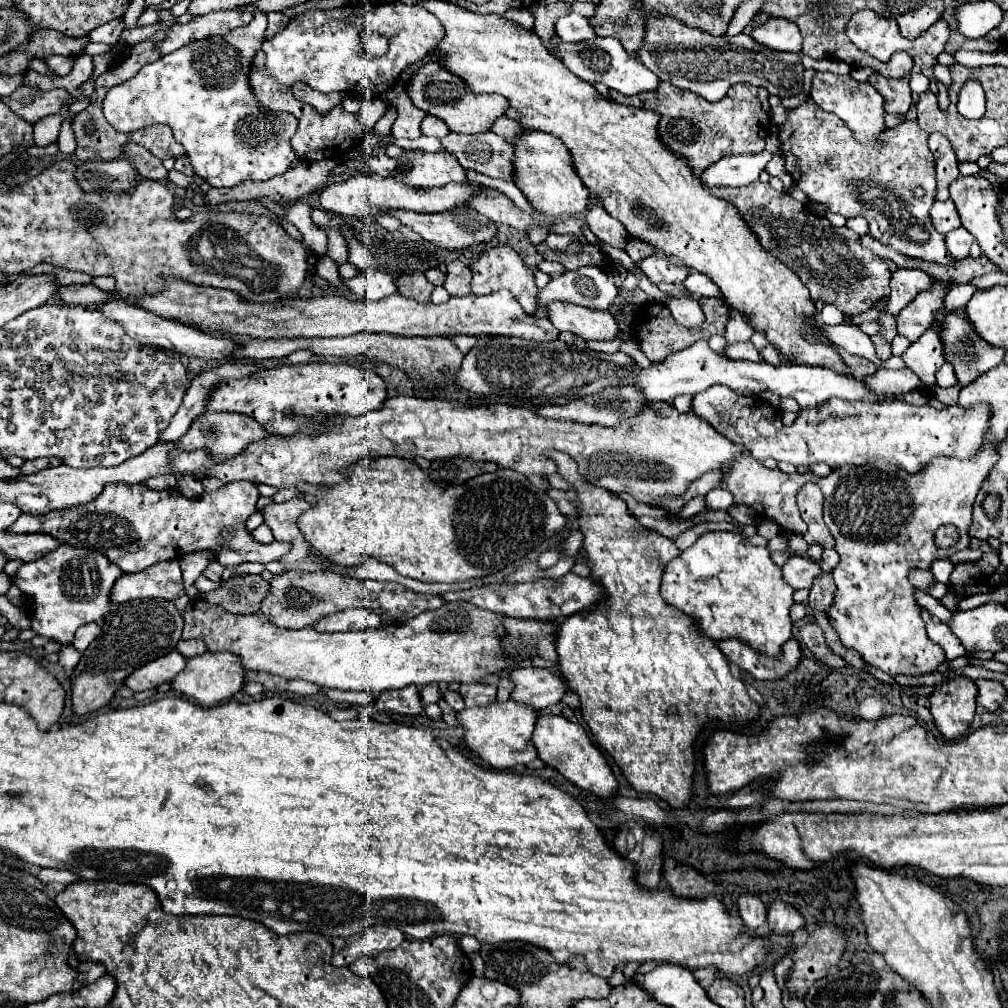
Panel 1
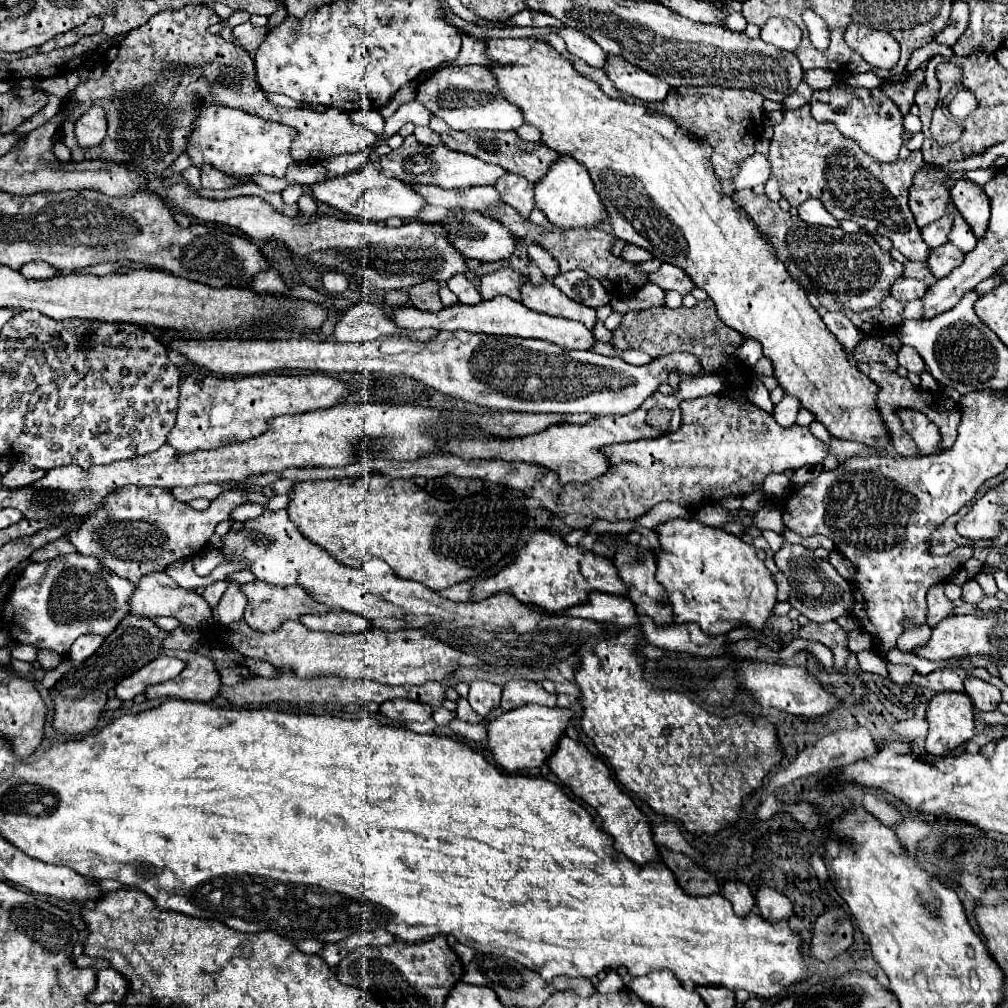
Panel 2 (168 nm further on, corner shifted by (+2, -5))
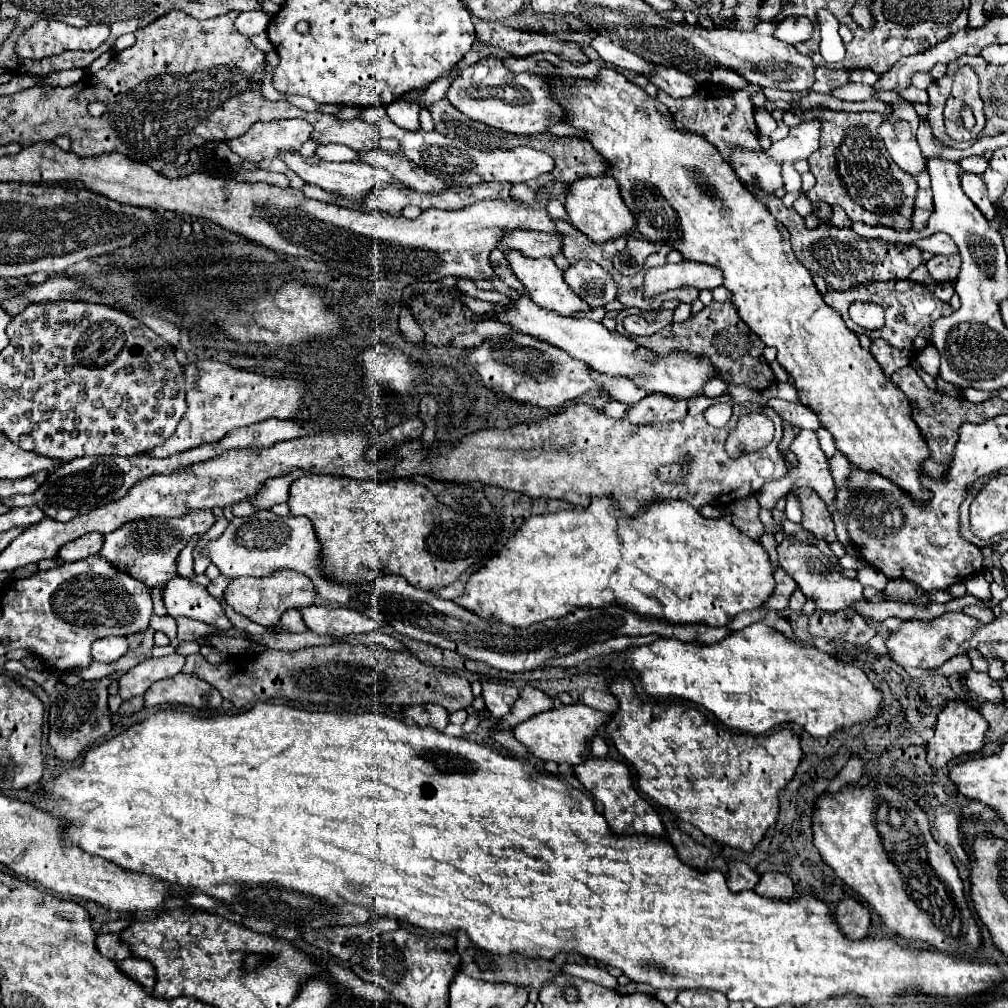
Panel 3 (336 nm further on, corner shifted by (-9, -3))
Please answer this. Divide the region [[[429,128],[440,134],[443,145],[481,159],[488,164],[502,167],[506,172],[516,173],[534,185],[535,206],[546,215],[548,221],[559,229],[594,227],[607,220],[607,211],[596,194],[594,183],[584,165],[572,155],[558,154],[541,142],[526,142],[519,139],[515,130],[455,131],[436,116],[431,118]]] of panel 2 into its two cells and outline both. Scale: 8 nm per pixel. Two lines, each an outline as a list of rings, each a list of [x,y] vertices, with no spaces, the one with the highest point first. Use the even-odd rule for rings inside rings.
[[[436,116],[431,118],[429,128],[431,131],[436,131],[436,134],[440,134],[443,145],[449,147],[452,151],[474,155],[474,157],[488,164],[502,167],[506,172],[521,175],[532,184],[541,179],[545,172],[548,172],[550,165],[556,161],[556,158],[559,158],[557,151],[550,149],[544,143],[522,141],[522,139],[519,139],[518,134],[515,133],[515,130],[472,130],[460,132],[452,130],[443,119],[439,119]]]
[[[559,154],[559,158],[548,168],[548,172],[533,185],[535,206],[559,229],[589,228],[607,220],[607,211],[596,194],[590,174],[572,155]]]

